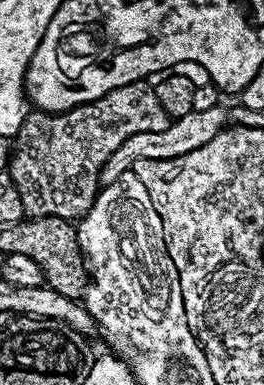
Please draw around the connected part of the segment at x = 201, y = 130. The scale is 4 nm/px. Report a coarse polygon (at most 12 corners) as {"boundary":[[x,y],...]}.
{"boundary":[[225,104],[193,109],[164,131],[140,131],[112,151],[102,185],[140,159],[176,159],[227,128]]}

